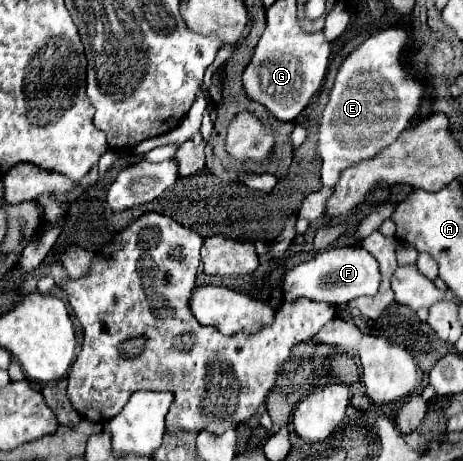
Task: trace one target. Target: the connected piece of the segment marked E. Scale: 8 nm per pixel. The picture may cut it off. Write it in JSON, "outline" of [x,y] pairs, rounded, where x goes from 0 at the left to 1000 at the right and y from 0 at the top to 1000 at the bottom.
{"outline":[[[834,61],[799,82],[790,82],[782,95],[773,95],[734,139],[726,156],[721,187],[713,195],[713,213],[704,234],[691,247],[691,269],[687,269],[687,291],[683,291],[683,343],[695,351],[691,360],[691,395],[695,403],[717,408],[730,390],[734,369],[803,343],[812,330],[847,312],[855,295],[877,278],[881,260],[898,247],[907,217],[916,208],[916,182],[898,161],[881,156],[877,134],[868,139],[868,113],[877,113],[881,100],[881,69],[873,61]]]}

